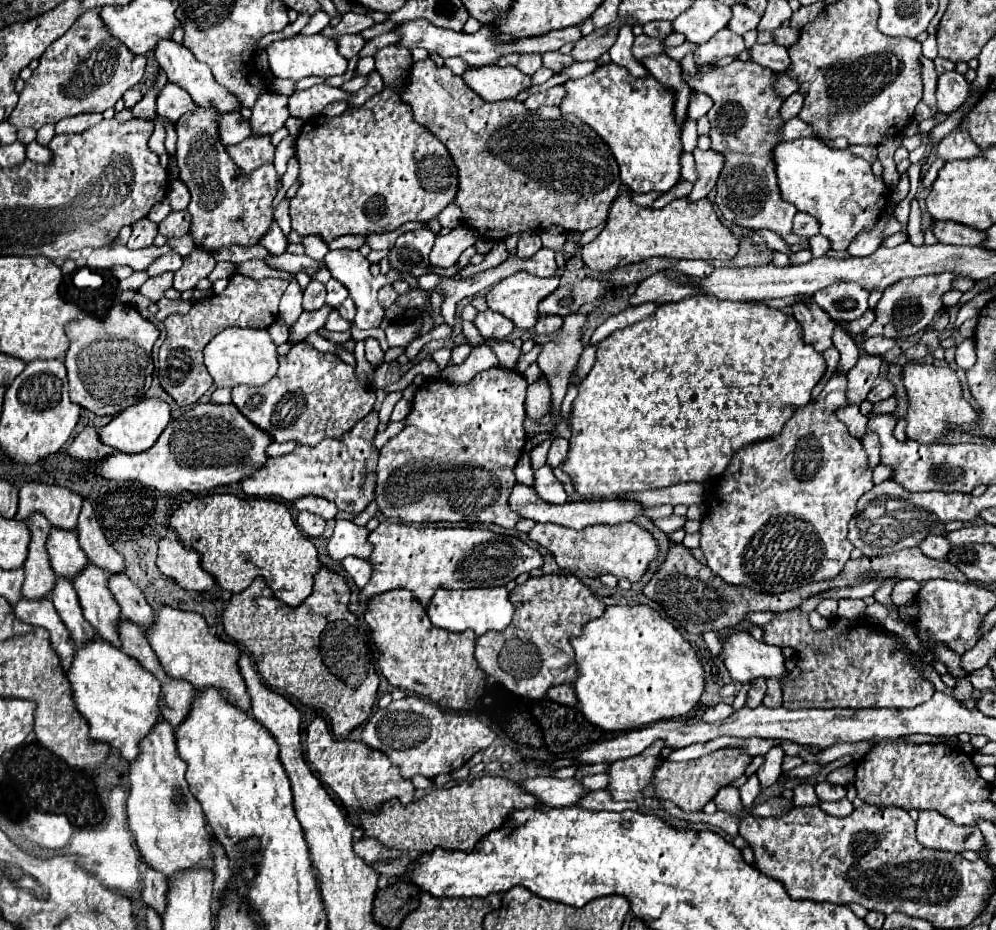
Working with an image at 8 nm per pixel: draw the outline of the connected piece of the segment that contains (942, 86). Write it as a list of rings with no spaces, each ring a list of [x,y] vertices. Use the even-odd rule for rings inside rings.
[[[945,72],[937,84],[937,108],[941,114],[951,114],[963,106],[969,96],[969,82],[959,72]]]

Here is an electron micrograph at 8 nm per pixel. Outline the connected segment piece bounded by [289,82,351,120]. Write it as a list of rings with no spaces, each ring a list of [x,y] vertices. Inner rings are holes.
[[[317,84],[309,90],[301,90],[301,92],[295,92],[291,98],[289,98],[289,114],[295,116],[295,118],[301,118],[301,120],[309,120],[317,114],[321,114],[321,110],[335,102],[335,100],[349,100],[351,94],[343,92],[341,88],[335,88],[335,86],[329,86],[329,84]]]

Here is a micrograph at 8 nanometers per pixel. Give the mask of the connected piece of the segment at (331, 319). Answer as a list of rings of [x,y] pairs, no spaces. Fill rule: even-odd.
[[[334,309],[329,314],[325,323],[325,328],[333,332],[345,332],[352,326],[352,322],[343,319],[338,310]]]

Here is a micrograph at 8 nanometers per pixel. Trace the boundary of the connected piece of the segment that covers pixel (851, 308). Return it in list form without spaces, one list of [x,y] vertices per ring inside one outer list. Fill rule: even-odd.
[[[841,282],[831,284],[829,288],[817,292],[813,298],[833,320],[851,322],[867,312],[869,292],[863,286]]]

